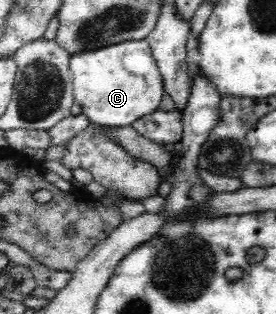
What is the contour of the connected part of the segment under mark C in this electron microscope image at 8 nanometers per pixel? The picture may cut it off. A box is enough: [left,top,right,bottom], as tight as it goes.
[68,39,162,126]

